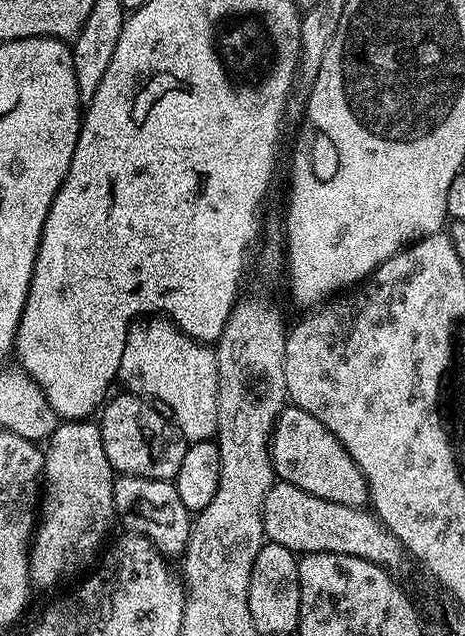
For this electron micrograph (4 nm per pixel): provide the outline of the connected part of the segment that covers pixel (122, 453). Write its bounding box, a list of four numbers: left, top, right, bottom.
[97,394,188,481]

